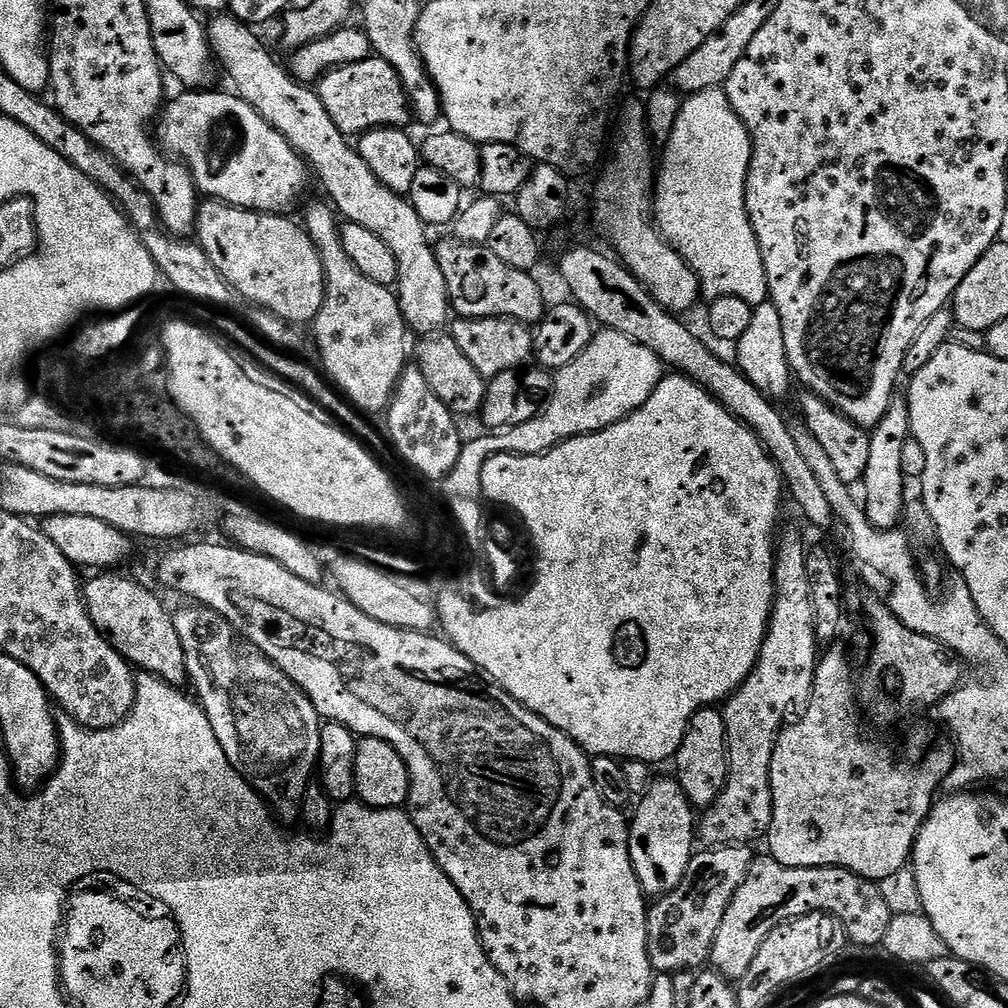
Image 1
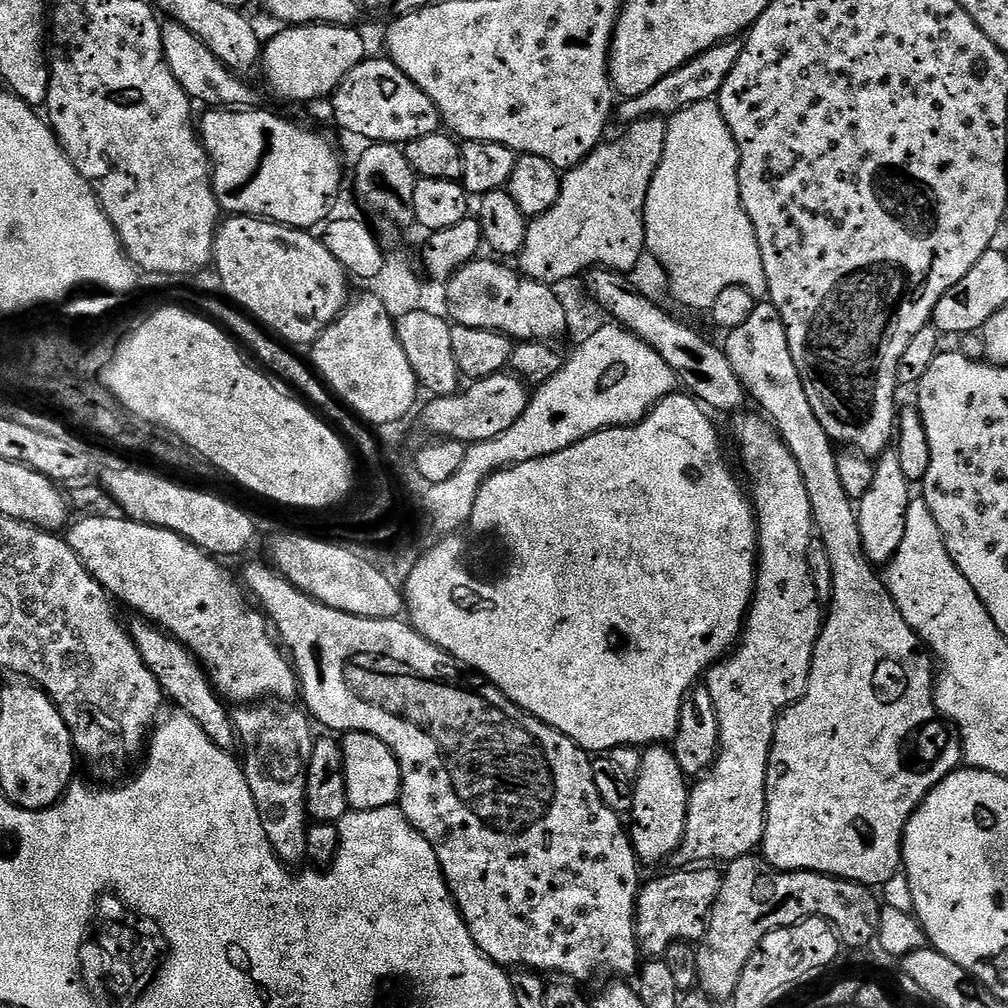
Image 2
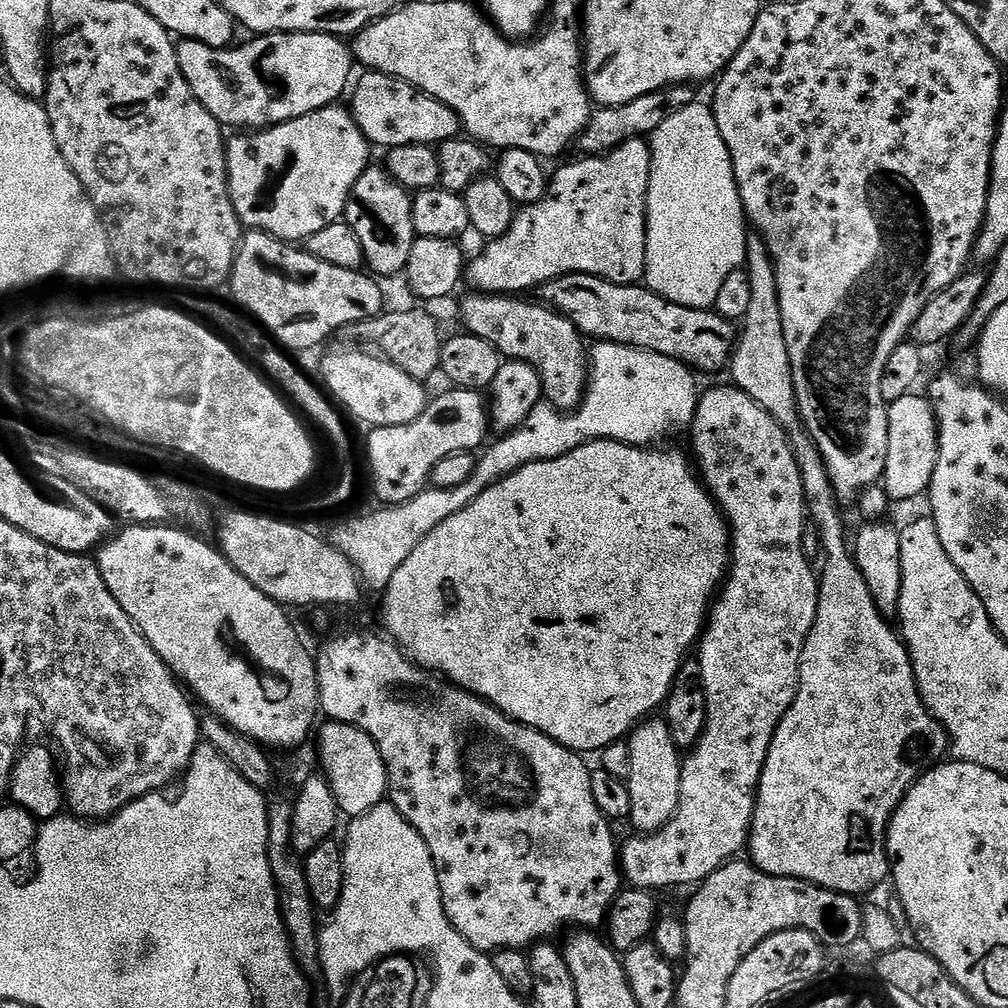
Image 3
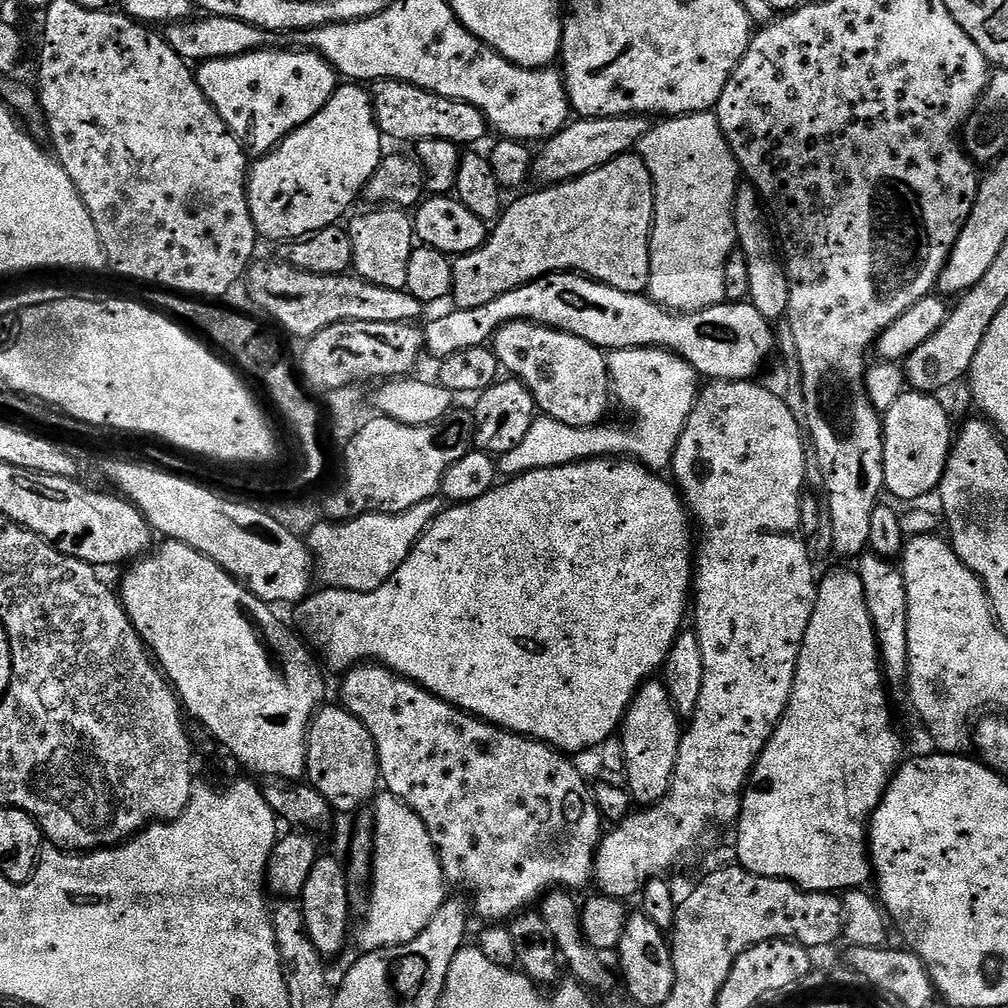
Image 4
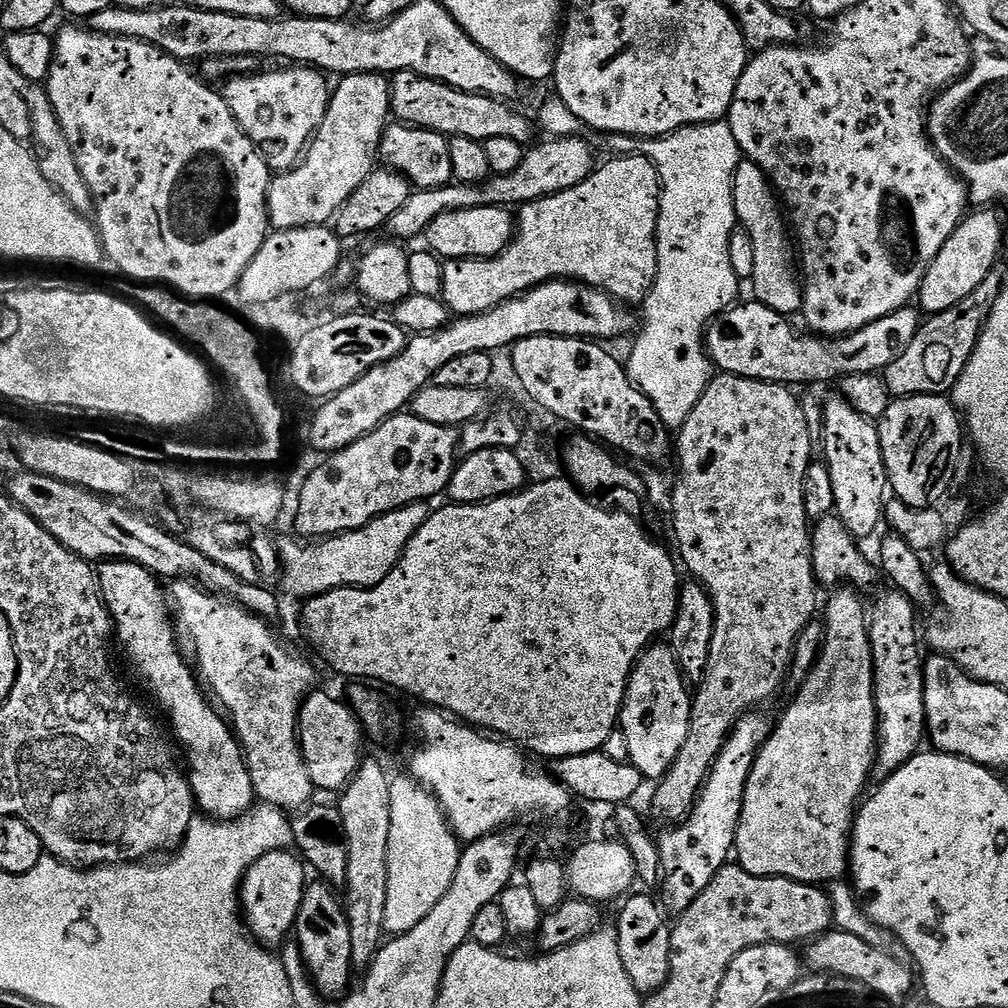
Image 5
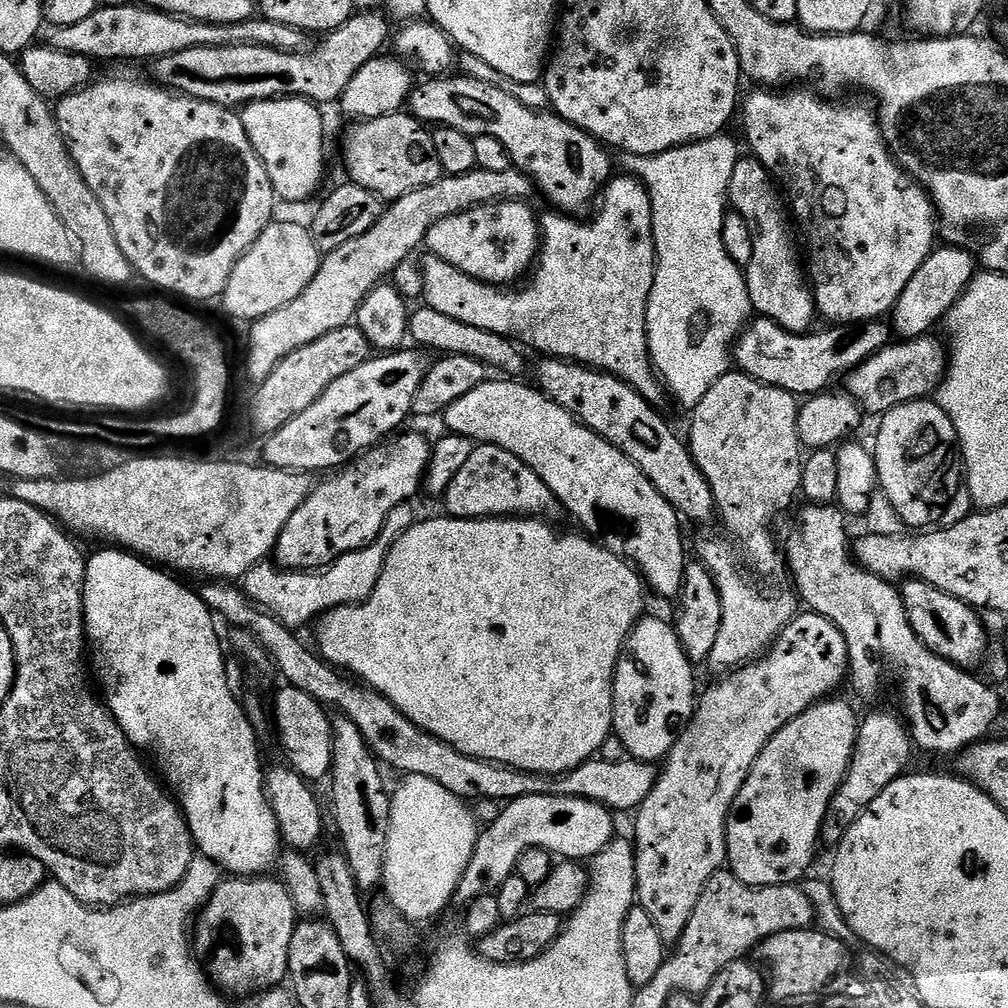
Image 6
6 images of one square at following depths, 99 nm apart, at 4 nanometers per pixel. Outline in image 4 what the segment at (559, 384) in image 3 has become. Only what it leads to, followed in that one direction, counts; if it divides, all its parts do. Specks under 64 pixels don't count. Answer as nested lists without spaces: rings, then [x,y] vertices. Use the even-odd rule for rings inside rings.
[[[515,320],[496,332],[490,347],[501,369],[509,377],[521,380],[530,390],[537,409],[543,415],[562,422],[565,428],[597,427],[607,417],[604,415],[608,407],[614,404],[608,356],[574,334]]]

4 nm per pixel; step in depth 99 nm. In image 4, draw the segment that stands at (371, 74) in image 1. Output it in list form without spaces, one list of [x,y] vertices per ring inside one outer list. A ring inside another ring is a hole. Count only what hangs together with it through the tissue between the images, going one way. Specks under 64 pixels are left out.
[[[381,80],[374,88],[376,124],[381,133],[392,140],[433,140],[442,138],[458,146],[476,146],[484,135],[489,135],[488,121],[474,106],[461,100],[442,98],[401,80]],[[468,144],[468,145],[464,145]]]

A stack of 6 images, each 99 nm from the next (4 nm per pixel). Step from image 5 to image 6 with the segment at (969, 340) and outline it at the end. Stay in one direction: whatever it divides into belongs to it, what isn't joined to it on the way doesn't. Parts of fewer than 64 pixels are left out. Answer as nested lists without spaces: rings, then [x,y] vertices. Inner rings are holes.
[[[935,335],[916,336],[912,340],[889,343],[878,349],[873,356],[866,358],[847,373],[846,391],[860,403],[865,413],[873,412],[876,418],[894,410],[911,400],[931,397],[944,381],[950,363],[950,348],[947,343],[935,340]]]

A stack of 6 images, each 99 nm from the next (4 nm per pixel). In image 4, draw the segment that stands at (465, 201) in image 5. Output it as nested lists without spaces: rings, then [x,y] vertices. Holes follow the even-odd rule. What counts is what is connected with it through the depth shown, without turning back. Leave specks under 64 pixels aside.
[[[611,116],[610,118],[576,118],[573,119],[571,122],[565,124],[564,129],[562,129],[561,132],[558,134],[554,134],[546,141],[543,141],[539,145],[538,151],[535,153],[534,159],[532,161],[532,171],[534,173],[535,179],[540,179],[539,182],[541,185],[544,186],[551,186],[554,184],[565,184],[566,182],[570,182],[574,178],[578,178],[582,174],[590,174],[594,170],[598,170],[602,166],[606,166],[610,161],[612,161],[614,158],[618,158],[619,156],[626,156],[629,155],[635,149],[636,143],[641,140],[642,137],[644,137],[650,127],[650,120],[649,117],[646,116]]]

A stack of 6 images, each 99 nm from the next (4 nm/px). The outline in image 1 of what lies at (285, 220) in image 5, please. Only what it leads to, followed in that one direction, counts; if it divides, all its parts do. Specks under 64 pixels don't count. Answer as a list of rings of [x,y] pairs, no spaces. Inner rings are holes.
[[[184,90],[181,96],[167,101],[162,112],[164,120],[164,140],[162,148],[165,153],[179,159],[192,173],[197,193],[218,200],[233,208],[248,208],[251,212],[261,214],[284,214],[291,204],[300,200],[304,187],[310,180],[310,169],[304,159],[292,149],[290,142],[242,99],[241,96],[228,92],[208,92],[209,90]]]

